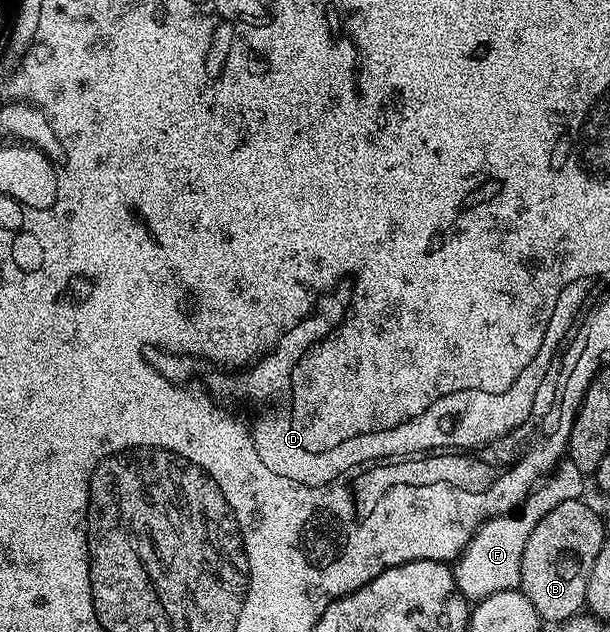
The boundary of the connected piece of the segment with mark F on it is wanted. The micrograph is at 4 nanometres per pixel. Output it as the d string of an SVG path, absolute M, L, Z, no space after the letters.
M561 462L543 482L532 487L524 502L515 511L483 520L464 552L451 564L454 581L462 597L467 599L469 604L475 605L494 593L517 590L522 577L522 553L526 549L526 541L534 530L534 525L538 525L538 521L542 521L542 517L546 517L546 513L550 513L554 505L581 498L585 494L584 483L586 476L582 469L578 469L578 465Z

